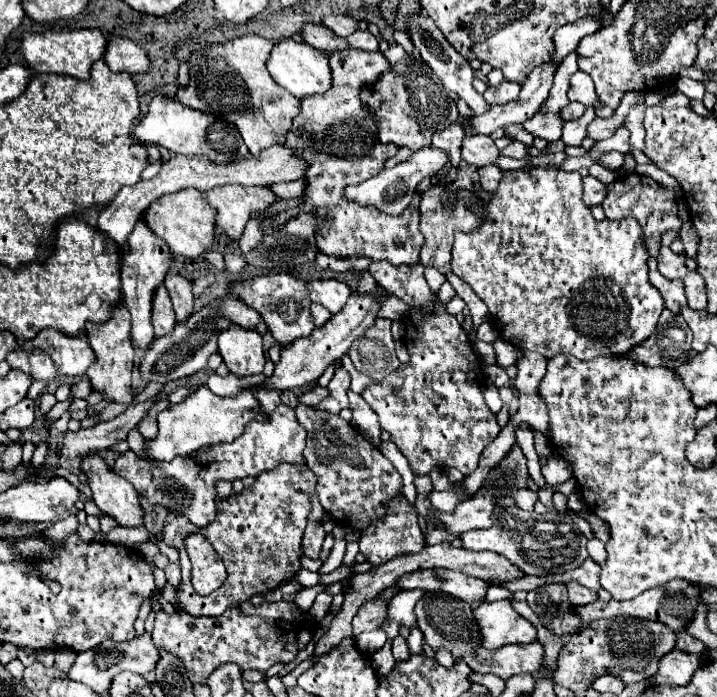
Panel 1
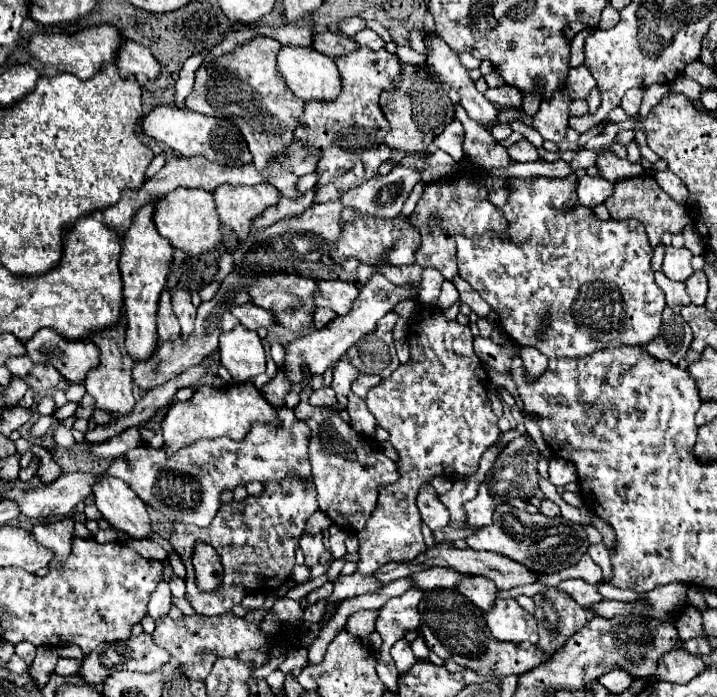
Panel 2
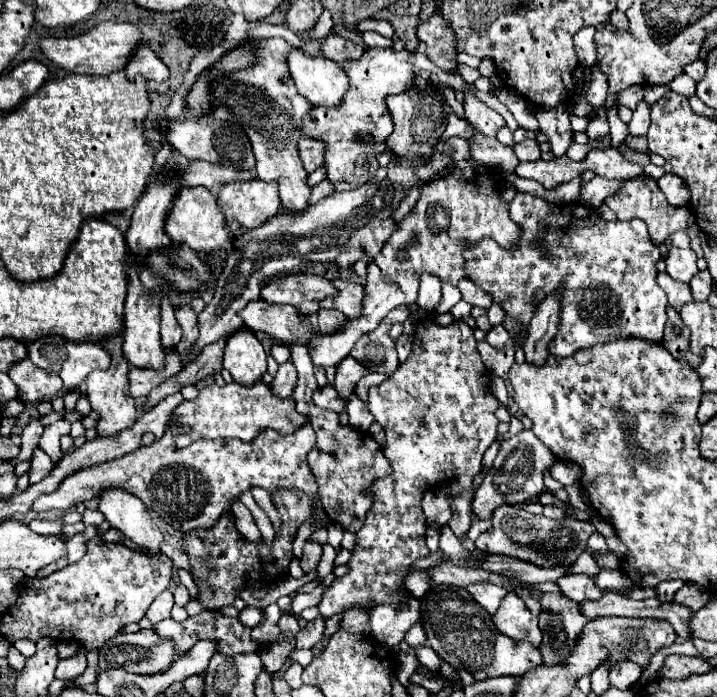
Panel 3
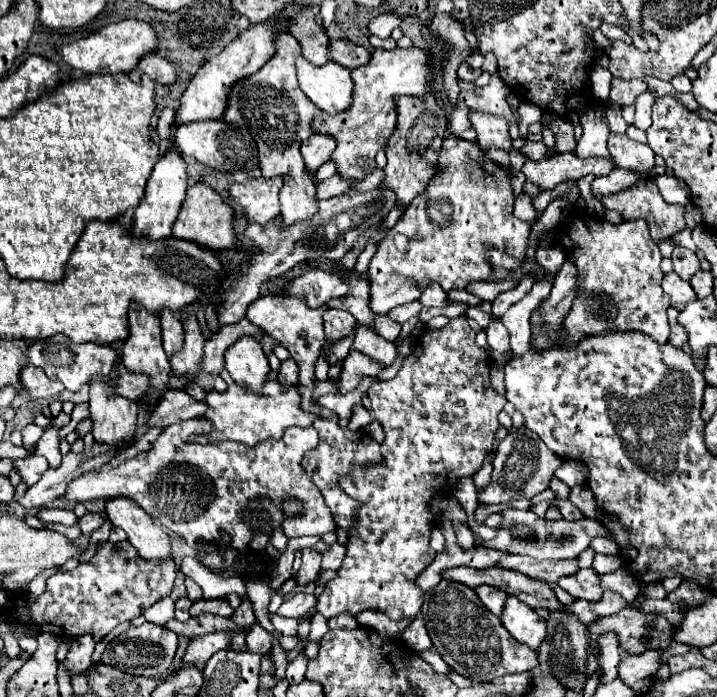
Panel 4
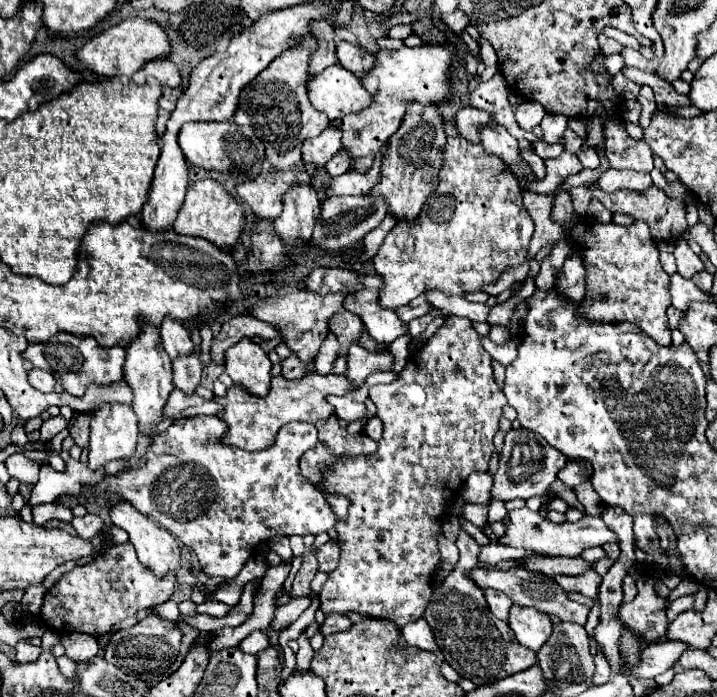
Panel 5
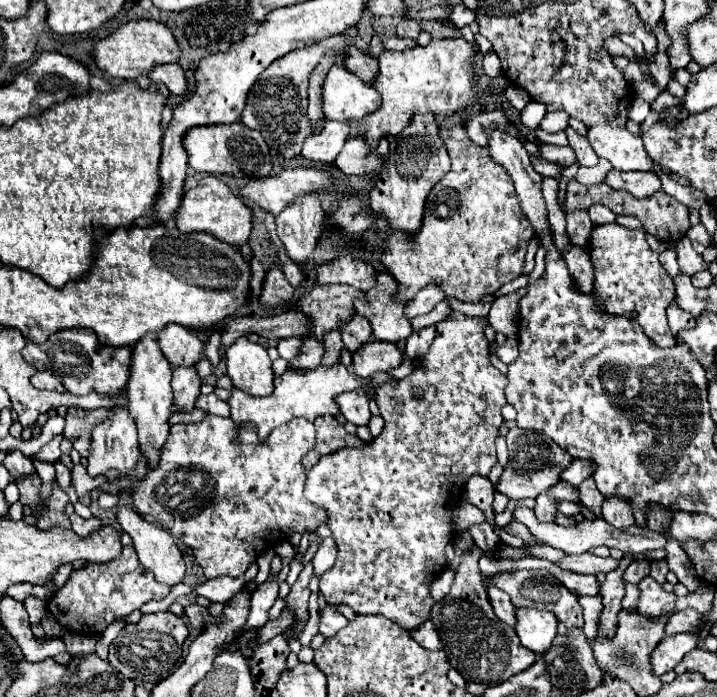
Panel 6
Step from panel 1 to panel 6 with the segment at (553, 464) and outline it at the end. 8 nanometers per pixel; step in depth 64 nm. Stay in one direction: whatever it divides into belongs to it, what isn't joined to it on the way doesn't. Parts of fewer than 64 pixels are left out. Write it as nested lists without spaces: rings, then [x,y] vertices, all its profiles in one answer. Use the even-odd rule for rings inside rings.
[[[574,460],[562,474],[560,478],[568,484],[574,484],[574,486],[580,486],[586,478],[592,476],[592,472],[596,470],[596,464],[592,464],[590,460]]]

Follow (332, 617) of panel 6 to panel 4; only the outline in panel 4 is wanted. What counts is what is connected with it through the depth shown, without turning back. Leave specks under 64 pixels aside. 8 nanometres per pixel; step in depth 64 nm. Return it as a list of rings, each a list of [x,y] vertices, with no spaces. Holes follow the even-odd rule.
[[[348,614],[334,616],[332,620],[328,620],[328,630],[338,630],[338,628],[342,628],[342,630],[352,630],[352,628],[356,628],[356,626],[358,626],[356,618],[354,618],[354,616],[348,616]]]

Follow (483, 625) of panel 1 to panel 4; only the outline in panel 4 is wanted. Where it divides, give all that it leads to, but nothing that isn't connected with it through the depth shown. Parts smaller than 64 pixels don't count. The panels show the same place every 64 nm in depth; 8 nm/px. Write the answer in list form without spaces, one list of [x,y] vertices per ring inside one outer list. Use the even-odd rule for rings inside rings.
[[[508,598],[504,614],[502,614],[504,628],[522,644],[536,650],[546,634],[546,620],[536,614],[534,608],[520,604],[516,598]]]

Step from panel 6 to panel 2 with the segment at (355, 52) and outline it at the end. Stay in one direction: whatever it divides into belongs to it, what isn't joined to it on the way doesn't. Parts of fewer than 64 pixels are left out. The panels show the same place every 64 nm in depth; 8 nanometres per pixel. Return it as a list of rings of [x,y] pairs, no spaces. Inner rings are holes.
[[[318,32],[314,36],[314,50],[330,56],[330,58],[336,58],[336,56],[346,56],[348,52],[354,52],[358,48],[358,44],[350,38],[350,36],[344,36],[344,34],[338,34],[338,32]]]

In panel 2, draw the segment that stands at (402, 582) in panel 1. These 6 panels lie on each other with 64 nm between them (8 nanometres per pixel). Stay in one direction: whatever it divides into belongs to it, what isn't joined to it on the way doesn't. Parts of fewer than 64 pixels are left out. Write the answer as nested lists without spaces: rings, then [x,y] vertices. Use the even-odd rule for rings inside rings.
[[[426,568],[418,574],[412,574],[412,578],[418,582],[422,590],[432,590],[432,588],[452,588],[460,584],[460,580],[470,576],[456,572],[454,568]]]

